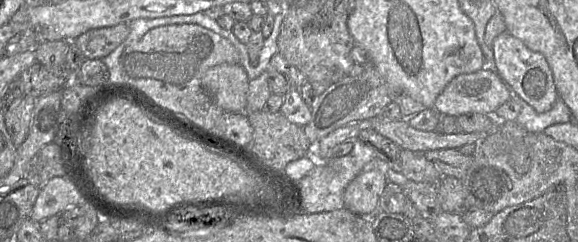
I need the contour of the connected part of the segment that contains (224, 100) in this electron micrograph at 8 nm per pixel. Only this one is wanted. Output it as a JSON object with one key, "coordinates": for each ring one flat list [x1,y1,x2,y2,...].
{"coordinates":[[240,64,209,68,201,78,201,86,224,112,245,112,249,79]]}

